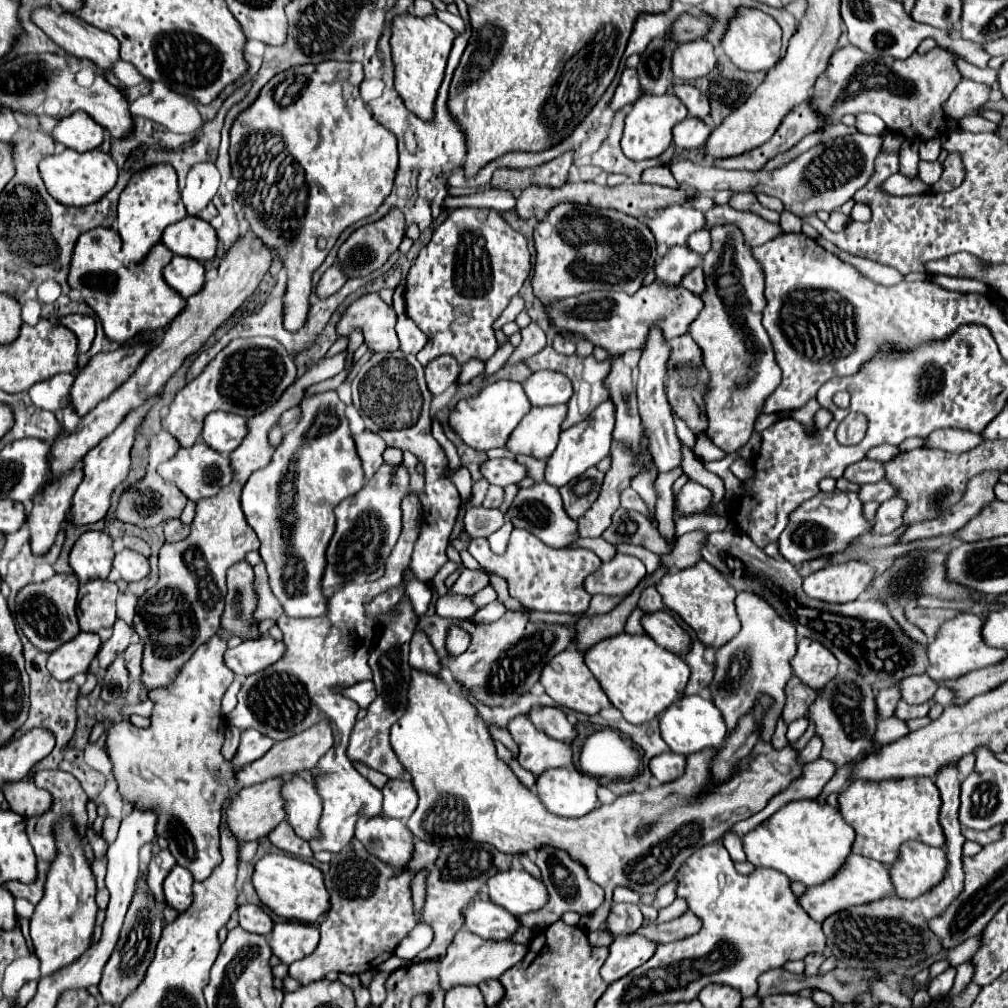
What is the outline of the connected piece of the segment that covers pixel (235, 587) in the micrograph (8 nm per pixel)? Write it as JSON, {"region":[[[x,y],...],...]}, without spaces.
{"region":[[[243,559],[235,563],[227,571],[227,587],[229,593],[225,597],[225,613],[221,617],[221,625],[243,639],[257,639],[257,629],[251,629],[251,617],[257,605],[255,589],[253,589],[253,567]]]}

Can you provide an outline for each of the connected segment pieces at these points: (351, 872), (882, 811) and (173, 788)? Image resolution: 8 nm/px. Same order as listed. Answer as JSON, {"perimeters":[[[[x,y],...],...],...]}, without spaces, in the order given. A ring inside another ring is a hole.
{"perimeters":[[[[341,851],[331,859],[331,869],[325,875],[325,885],[331,895],[331,909],[319,923],[321,931],[321,941],[317,949],[295,963],[289,965],[289,975],[297,979],[301,985],[307,985],[311,981],[323,979],[329,971],[337,973],[365,973],[371,971],[373,967],[379,967],[385,959],[389,959],[395,951],[395,947],[401,943],[401,939],[417,925],[415,915],[413,915],[413,901],[411,901],[411,871],[407,873],[397,873],[391,871],[385,863],[381,863],[377,857],[369,853],[355,853],[355,851]]],[[[929,777],[889,779],[881,783],[855,781],[839,793],[839,811],[855,829],[853,853],[871,857],[885,865],[893,865],[899,857],[899,847],[905,841],[921,841],[933,847],[945,847],[945,835],[939,827],[941,795]]],[[[211,637],[183,665],[175,683],[149,693],[149,697],[155,701],[149,729],[137,729],[127,719],[107,727],[107,755],[111,759],[113,765],[111,773],[123,801],[131,803],[137,811],[143,811],[143,807],[155,807],[155,817],[157,817],[155,831],[159,833],[159,837],[167,837],[171,853],[181,853],[181,863],[187,863],[187,869],[193,873],[197,881],[209,877],[211,871],[221,861],[219,809],[227,797],[227,779],[233,775],[231,763],[221,755],[221,747],[225,741],[225,725],[227,725],[221,713],[221,699],[227,687],[235,679],[235,673],[227,667],[227,663],[223,663],[225,649],[227,649],[227,641],[219,637]]]]}

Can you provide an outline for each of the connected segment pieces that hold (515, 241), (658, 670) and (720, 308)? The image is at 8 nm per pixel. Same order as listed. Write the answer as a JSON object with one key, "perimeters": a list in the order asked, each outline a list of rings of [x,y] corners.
{"perimeters":[[[[459,207],[455,209],[445,223],[441,223],[431,241],[421,249],[417,261],[409,269],[407,275],[407,315],[415,321],[415,325],[425,331],[427,345],[417,353],[417,361],[427,365],[431,359],[449,353],[459,363],[467,363],[467,359],[479,359],[487,363],[493,353],[497,351],[493,321],[505,311],[511,297],[521,289],[523,281],[531,271],[531,257],[527,249],[527,241],[521,233],[513,231],[501,215],[493,209],[479,209],[479,207]]],[[[621,633],[603,639],[585,653],[585,663],[601,683],[611,703],[629,723],[635,725],[653,721],[653,717],[659,717],[663,711],[667,711],[671,703],[679,701],[685,695],[691,675],[687,663],[679,655],[659,647],[649,639],[649,635]]],[[[715,225],[711,227],[711,251],[703,259],[703,271],[705,271],[705,283],[707,291],[701,297],[705,307],[701,315],[691,323],[689,333],[699,345],[703,353],[703,365],[709,371],[709,381],[705,385],[703,401],[705,401],[705,413],[707,413],[707,437],[727,453],[737,451],[741,445],[747,443],[751,433],[755,431],[755,419],[763,411],[763,399],[775,391],[775,387],[781,383],[781,371],[773,355],[771,339],[767,331],[761,325],[761,311],[765,307],[763,297],[763,271],[755,259],[751,259],[751,249],[743,243],[743,235],[737,225]]]]}

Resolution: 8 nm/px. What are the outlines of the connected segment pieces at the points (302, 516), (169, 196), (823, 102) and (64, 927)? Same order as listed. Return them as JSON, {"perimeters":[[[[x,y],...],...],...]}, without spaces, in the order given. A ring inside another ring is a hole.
{"perimeters":[[[[337,391],[305,397],[301,411],[299,423],[285,433],[271,463],[249,477],[241,497],[247,523],[261,541],[259,553],[267,567],[271,589],[289,617],[327,613],[327,597],[323,595],[321,581],[327,563],[327,543],[335,531],[333,509],[343,499],[355,495],[365,483],[361,459],[355,453],[355,443],[345,419],[345,403],[337,397]],[[291,495],[291,511],[295,517],[285,513]]],[[[155,163],[131,177],[117,205],[117,231],[123,239],[123,253],[139,263],[143,255],[161,239],[167,225],[181,221],[187,215],[177,187],[177,173],[169,163]]],[[[845,45],[831,57],[827,71],[823,75],[819,75],[819,79],[813,87],[813,93],[811,93],[811,107],[823,119],[823,127],[819,127],[817,131],[823,131],[827,127],[827,123],[839,123],[841,117],[847,113],[853,113],[853,115],[875,113],[885,121],[889,131],[903,133],[909,139],[939,137],[941,123],[945,117],[941,111],[941,103],[951,95],[951,91],[957,87],[959,81],[961,81],[961,73],[957,71],[951,55],[941,47],[933,47],[925,55],[915,53],[915,55],[907,57],[905,61],[899,61],[899,59],[891,59],[891,57],[875,57],[865,51],[859,51],[859,47],[855,49],[853,45]]],[[[63,819],[57,829],[57,843],[59,843],[59,855],[51,865],[51,871],[47,875],[45,883],[45,895],[35,907],[35,913],[31,917],[31,939],[35,947],[35,955],[41,961],[41,975],[53,975],[55,971],[61,971],[63,967],[69,967],[75,963],[93,943],[93,929],[95,929],[95,879],[91,873],[91,867],[87,865],[87,859],[83,857],[83,847],[75,831],[71,829],[69,821]]]]}

